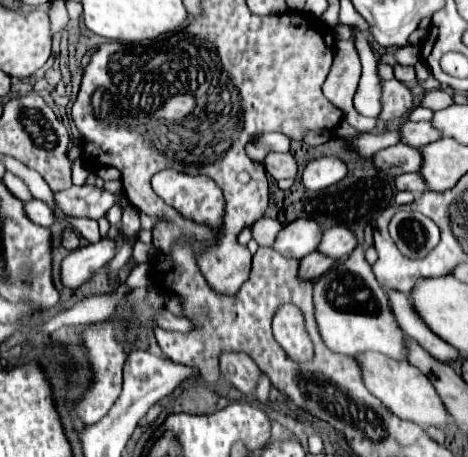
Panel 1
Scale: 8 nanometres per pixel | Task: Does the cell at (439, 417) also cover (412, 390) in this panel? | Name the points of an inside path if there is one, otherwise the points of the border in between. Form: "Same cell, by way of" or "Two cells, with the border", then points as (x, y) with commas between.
Same cell, by way of (420, 409)

